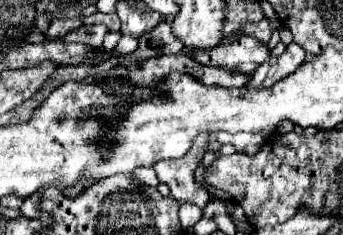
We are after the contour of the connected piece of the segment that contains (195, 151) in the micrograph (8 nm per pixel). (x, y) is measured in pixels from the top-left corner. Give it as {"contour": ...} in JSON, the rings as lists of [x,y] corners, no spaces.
{"contour":[[[199,133],[197,139],[193,141],[193,147],[181,159],[155,163],[157,177],[161,179],[161,183],[169,185],[171,195],[177,201],[191,201],[191,203],[199,205],[201,209],[207,203],[209,193],[205,187],[197,185],[195,169],[199,167],[199,161],[207,151],[207,137],[209,137],[209,133]]]}

